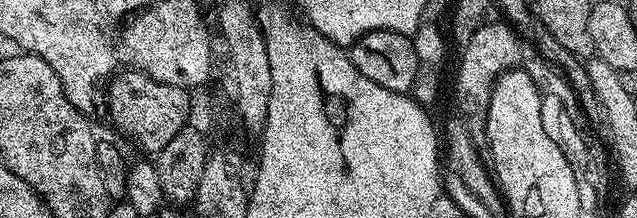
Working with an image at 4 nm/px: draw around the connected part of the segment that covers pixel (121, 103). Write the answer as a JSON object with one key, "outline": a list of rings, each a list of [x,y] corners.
{"outline":[[[142,73],[117,74],[106,87],[106,112],[112,123],[128,139],[133,139],[149,156],[155,157],[174,133],[181,131],[189,122],[189,112],[194,107],[188,100],[189,92],[182,87],[154,81]]]}

